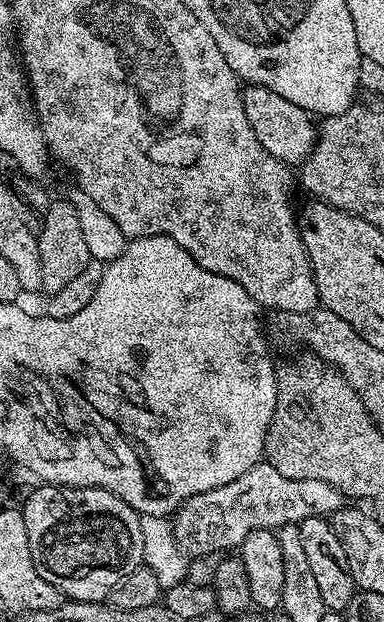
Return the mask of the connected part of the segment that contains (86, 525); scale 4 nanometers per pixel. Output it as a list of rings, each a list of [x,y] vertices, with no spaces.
[[[42,484],[39,487],[39,490],[32,491],[27,496],[26,503],[21,503],[20,506],[24,516],[24,525],[28,527],[28,546],[32,548],[32,564],[36,564],[36,572],[40,572],[40,576],[44,576],[44,580],[48,580],[48,584],[52,584],[67,599],[76,602],[102,602],[109,599],[112,587],[119,580],[124,580],[124,576],[128,576],[128,572],[132,572],[138,566],[143,565],[140,515],[131,506],[124,504],[124,500],[120,500],[120,496],[95,486],[51,486],[49,484]]]

